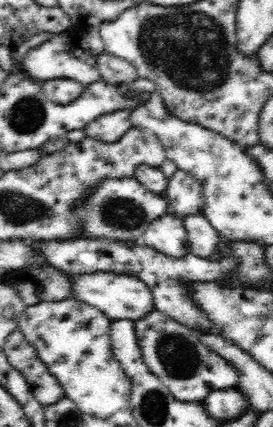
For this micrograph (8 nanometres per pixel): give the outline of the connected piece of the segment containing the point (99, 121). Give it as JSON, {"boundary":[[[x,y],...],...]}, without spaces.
{"boundary":[[[125,109],[99,116],[86,126],[85,133],[93,139],[117,142],[131,126],[130,110]]]}

